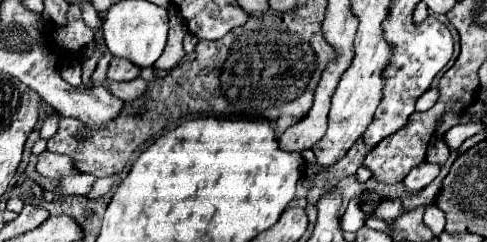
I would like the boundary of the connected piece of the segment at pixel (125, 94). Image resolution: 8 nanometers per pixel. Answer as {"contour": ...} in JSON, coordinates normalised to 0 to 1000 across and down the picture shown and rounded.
{"contour":[[[218,322],[209,339],[209,355],[234,388],[238,405],[255,413],[255,421],[267,421],[267,413],[279,413],[283,397],[292,397],[292,380],[300,372],[300,331],[296,322],[279,322],[279,331],[267,331],[267,339],[234,339],[226,322]]]}

